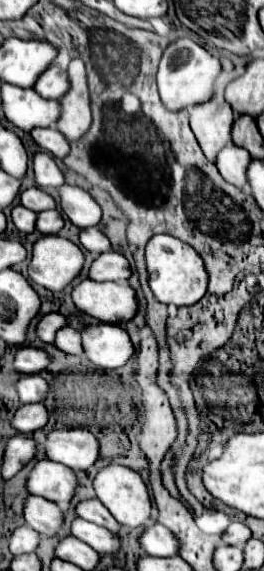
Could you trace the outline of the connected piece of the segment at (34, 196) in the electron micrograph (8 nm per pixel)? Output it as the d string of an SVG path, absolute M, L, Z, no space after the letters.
M38 187L20 191L18 199L20 199L20 205L28 207L34 213L40 213L40 211L46 211L46 209L54 209L56 207L56 201L50 195L46 195L42 189L38 189Z

